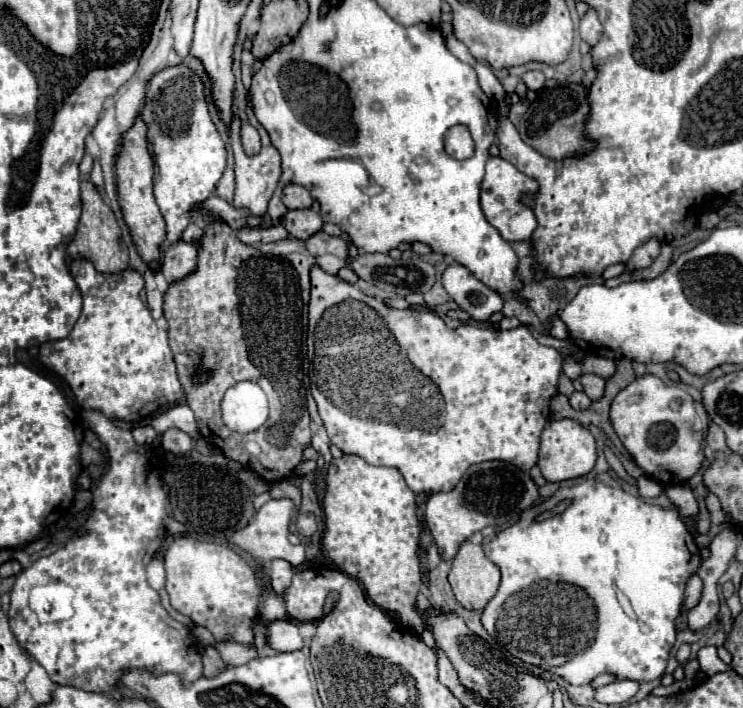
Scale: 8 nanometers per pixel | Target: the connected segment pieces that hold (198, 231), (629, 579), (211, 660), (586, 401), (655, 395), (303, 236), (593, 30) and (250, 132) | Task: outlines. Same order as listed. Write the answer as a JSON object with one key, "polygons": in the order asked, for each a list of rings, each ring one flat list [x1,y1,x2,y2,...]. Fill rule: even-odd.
{"polygons":[[[192,223,182,234,182,240,190,242,192,244,198,244,200,238,202,237,203,230,202,227,197,223]],[[588,478,582,484,558,490,552,498,548,498,546,502,540,504,540,510,552,508,556,502,560,502,564,498,572,498,572,506,566,508,562,514,558,514,554,518,548,518,544,522,534,522,534,516,538,514,538,508,528,508,528,510,524,510,520,514,520,518,512,526,508,526,502,532,498,532,486,544,488,548,484,546,484,552,486,552,488,560,492,560,500,568,502,582,500,582,500,588,498,588,496,596,482,610,482,626,512,656,516,656,516,658,520,658,520,660,524,660,528,664,540,666,540,668,544,668,548,672,554,672,556,676,560,676,566,682,576,684,576,686,578,684,588,684,588,682,592,682,592,678,596,678,598,674,604,674,604,672,616,676,618,680,634,680,634,682,650,682,650,680,660,678,664,674,664,670,666,670,670,650,672,650,672,646,676,642,676,618,680,616,680,610,682,610,682,604,684,604,686,582,688,582,688,578,692,574,696,574,696,570,698,570,698,566,702,562,698,546,694,542,694,536,686,530,686,524,680,520,680,514,676,510,666,510,666,508,654,506,654,504,646,504,644,500,624,492,622,488,606,486,604,482,594,480,594,478]],[[210,646,204,648,202,662,204,662,204,672,206,672,206,674,216,674,216,670,222,670,222,668,226,666,226,664,220,660,220,654,218,654,214,648,210,648]],[[574,392,572,396,570,396,570,406,574,408,574,410,586,410,588,406,590,406,590,398,584,394,584,392]],[[652,374,638,376,624,390,620,390,610,408,612,426,626,450,632,454,634,462,664,488,684,484,680,480,688,480,690,476,694,476,694,472,704,462,704,434,692,430,694,416,696,402,692,400,692,396,678,386,666,386],[674,400,680,400,680,406,676,410,672,408]],[[290,210,284,218,284,228,298,240,308,240,312,234,320,232,324,222,322,216,314,210]],[[590,8,582,18,580,18,580,36,582,40,586,40,590,46,594,46,600,36,602,36,602,24,598,20,598,12,594,8]],[[242,124,242,146,244,146,244,152,248,156,254,156,260,152,260,136,256,132,256,128,252,128,250,124]]]}

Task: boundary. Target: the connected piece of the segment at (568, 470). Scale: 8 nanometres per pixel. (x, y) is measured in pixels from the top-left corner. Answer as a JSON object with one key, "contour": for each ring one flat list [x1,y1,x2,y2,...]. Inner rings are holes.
{"contour":[[568,418,550,420,546,424,546,428,542,430,538,466,548,482,562,482,562,480,584,476,594,468,594,464,596,464,596,440,590,428]]}

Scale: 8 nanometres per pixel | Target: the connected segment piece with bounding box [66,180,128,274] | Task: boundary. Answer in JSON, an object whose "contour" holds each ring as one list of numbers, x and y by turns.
{"contour":[[82,180,82,216,78,222,78,230,66,250,68,250,70,258,90,260,94,264,94,268,102,274,120,272,120,270,128,268,128,248,122,242,118,222,116,222,110,206,104,202,102,194,96,190,96,186,90,180]]}

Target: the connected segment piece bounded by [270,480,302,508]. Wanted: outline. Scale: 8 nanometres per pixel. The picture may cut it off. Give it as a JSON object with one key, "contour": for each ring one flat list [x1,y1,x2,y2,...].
{"contour":[[280,480,280,482,270,484,270,496,272,498,292,498,296,502,296,508,298,508,302,492,300,492,298,484,294,484,290,480]]}

